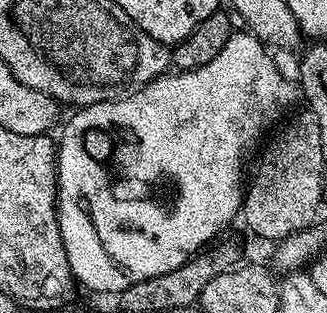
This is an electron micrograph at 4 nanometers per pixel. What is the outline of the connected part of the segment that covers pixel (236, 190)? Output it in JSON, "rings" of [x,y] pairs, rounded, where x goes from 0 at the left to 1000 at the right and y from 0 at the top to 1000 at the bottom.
{"rings":[[[728,93],[697,118],[697,144],[685,144],[685,157],[673,157],[673,169],[661,169],[661,182],[636,195],[636,208],[612,208],[584,227],[535,224],[364,313],[245,342],[223,358],[229,367],[205,387],[202,409],[190,419],[190,457],[183,444],[171,470],[177,716],[183,719],[183,757],[196,770],[196,808],[208,808],[208,847],[220,859],[229,895],[248,914],[254,904],[275,930],[358,936],[391,923],[391,911],[416,911],[416,898],[440,898],[453,885],[489,885],[489,872],[526,872],[526,859],[550,859],[550,847],[563,847],[584,821],[609,812],[633,783],[651,780],[670,760],[664,751],[713,700],[731,696],[746,620],[740,505],[749,502],[752,479],[813,415],[823,422],[878,364],[872,355],[896,335],[899,304],[905,316],[902,268],[896,262],[887,268],[862,243],[859,220],[838,204],[838,188],[823,169],[829,173],[817,141],[801,128],[749,96]]]}

